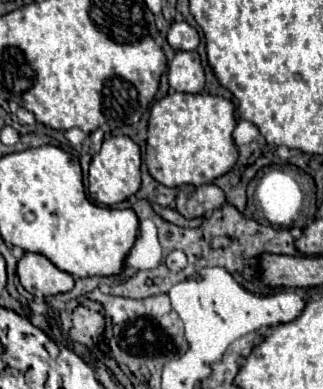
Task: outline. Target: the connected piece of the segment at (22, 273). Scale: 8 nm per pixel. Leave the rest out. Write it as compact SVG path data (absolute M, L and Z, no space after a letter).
M26 252L16 264L16 276L20 284L34 296L52 296L68 292L74 280L68 272L56 268L46 256Z

